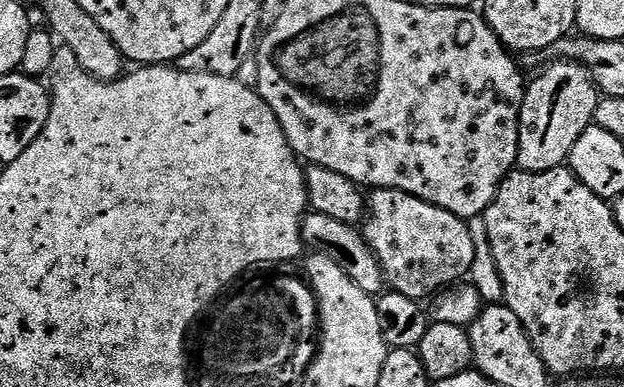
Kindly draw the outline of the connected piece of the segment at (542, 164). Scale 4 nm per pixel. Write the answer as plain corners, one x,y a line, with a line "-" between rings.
553,61
525,88
519,113
517,167
523,171
550,171
568,160
575,141
593,123
599,92
588,69
572,61

